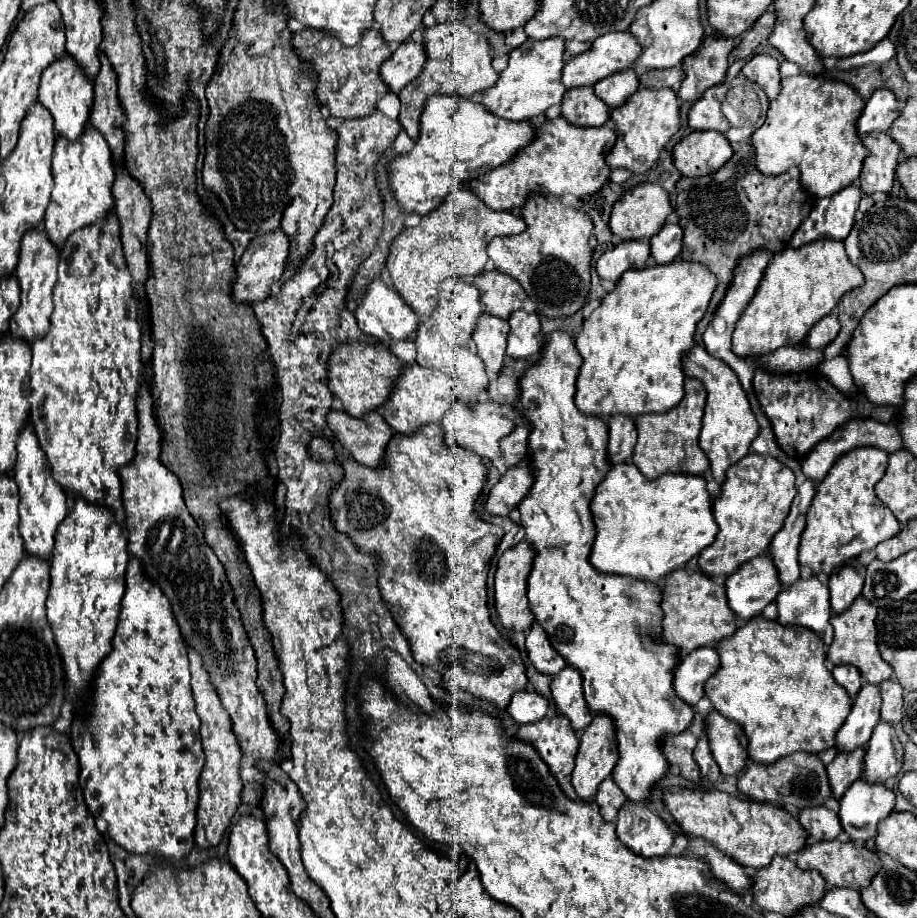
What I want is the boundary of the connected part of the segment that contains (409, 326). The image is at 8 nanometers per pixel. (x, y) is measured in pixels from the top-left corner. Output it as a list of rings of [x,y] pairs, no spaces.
[[[381,278],[373,280],[367,288],[367,294],[361,302],[361,306],[355,310],[355,318],[357,318],[357,324],[359,328],[369,334],[369,336],[375,336],[377,340],[381,340],[385,346],[397,342],[397,340],[409,340],[409,338],[415,338],[417,334],[417,328],[419,328],[419,318],[417,314],[401,300],[401,296],[387,288],[385,282]]]

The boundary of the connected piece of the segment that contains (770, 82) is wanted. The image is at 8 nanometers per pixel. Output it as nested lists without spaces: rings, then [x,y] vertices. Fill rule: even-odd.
[[[755,54],[751,60],[745,62],[741,70],[751,82],[757,82],[769,100],[775,100],[781,90],[781,76],[779,76],[779,62],[767,54]]]

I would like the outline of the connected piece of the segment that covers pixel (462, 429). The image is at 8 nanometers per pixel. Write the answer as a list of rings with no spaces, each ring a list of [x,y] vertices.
[[[491,400],[477,402],[473,408],[457,402],[457,404],[453,404],[453,408],[449,410],[449,414],[443,418],[441,426],[443,426],[445,436],[447,436],[449,442],[455,442],[457,446],[463,446],[463,448],[467,448],[467,450],[477,452],[477,454],[483,458],[483,462],[491,462],[491,460],[495,460],[495,458],[501,456],[499,440],[505,438],[509,432],[513,432],[517,414],[519,414],[519,418],[523,418],[523,412],[521,412],[521,410],[515,410],[515,408],[509,406],[509,404],[491,402]]]

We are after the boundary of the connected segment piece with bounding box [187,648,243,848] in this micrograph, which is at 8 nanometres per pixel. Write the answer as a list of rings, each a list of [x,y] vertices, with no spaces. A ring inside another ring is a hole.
[[[189,650],[191,662],[191,688],[193,698],[197,704],[197,714],[201,718],[201,738],[203,738],[203,752],[205,752],[205,768],[199,778],[199,806],[197,806],[197,826],[195,826],[195,842],[199,848],[209,848],[209,844],[219,844],[225,830],[229,828],[231,816],[235,814],[237,806],[241,804],[241,778],[239,778],[239,762],[241,762],[241,748],[237,736],[233,732],[233,722],[229,720],[227,710],[221,704],[221,696],[217,688],[209,680],[209,672],[205,670],[201,656]]]

